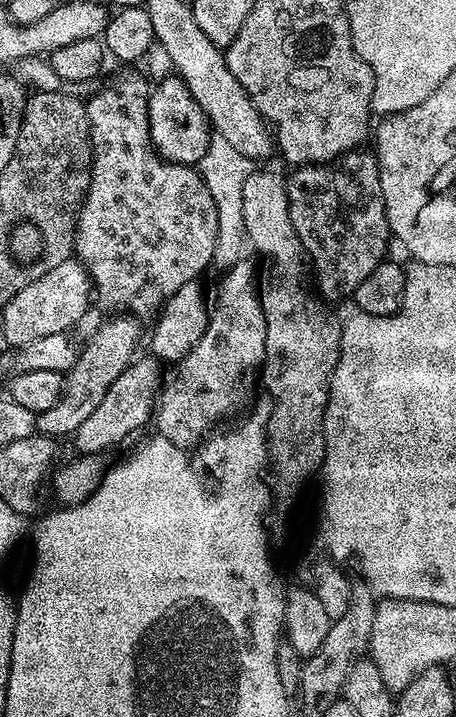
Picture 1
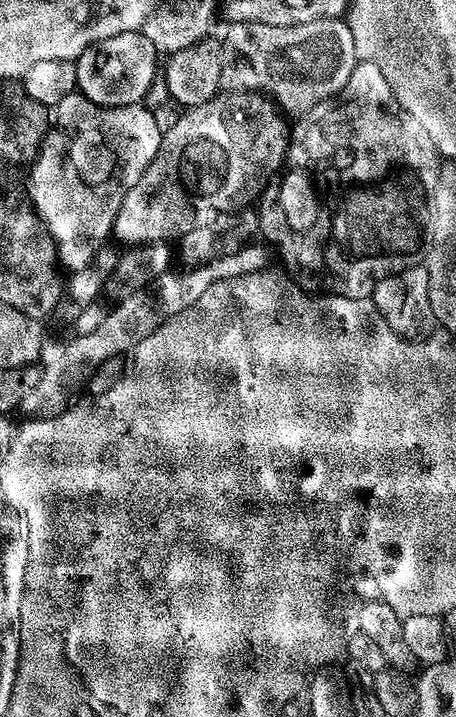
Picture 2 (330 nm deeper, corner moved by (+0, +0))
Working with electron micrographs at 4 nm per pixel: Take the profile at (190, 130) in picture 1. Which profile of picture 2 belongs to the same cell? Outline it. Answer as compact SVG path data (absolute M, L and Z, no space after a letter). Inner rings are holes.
M79 90L66 94L66 98L62 98L62 102L58 102L56 107L50 112L50 129L44 137L40 151L37 153L36 159L30 168L30 186L26 188L32 206L39 213L41 220L50 230L50 234L56 243L56 251L58 260L65 269L75 270L85 268L86 265L93 263L97 259L96 251L107 242L108 236L113 235L112 227L118 218L118 210L122 206L122 198L126 198L126 194L134 186L134 182L138 182L138 178L142 178L142 174L146 170L146 166L150 166L150 162L154 158L154 154L158 154L158 146L160 145L161 134L155 121L155 114L152 110L144 107L143 103L127 104L126 106L118 106L117 108L103 108L94 102L90 102L80 93Z

